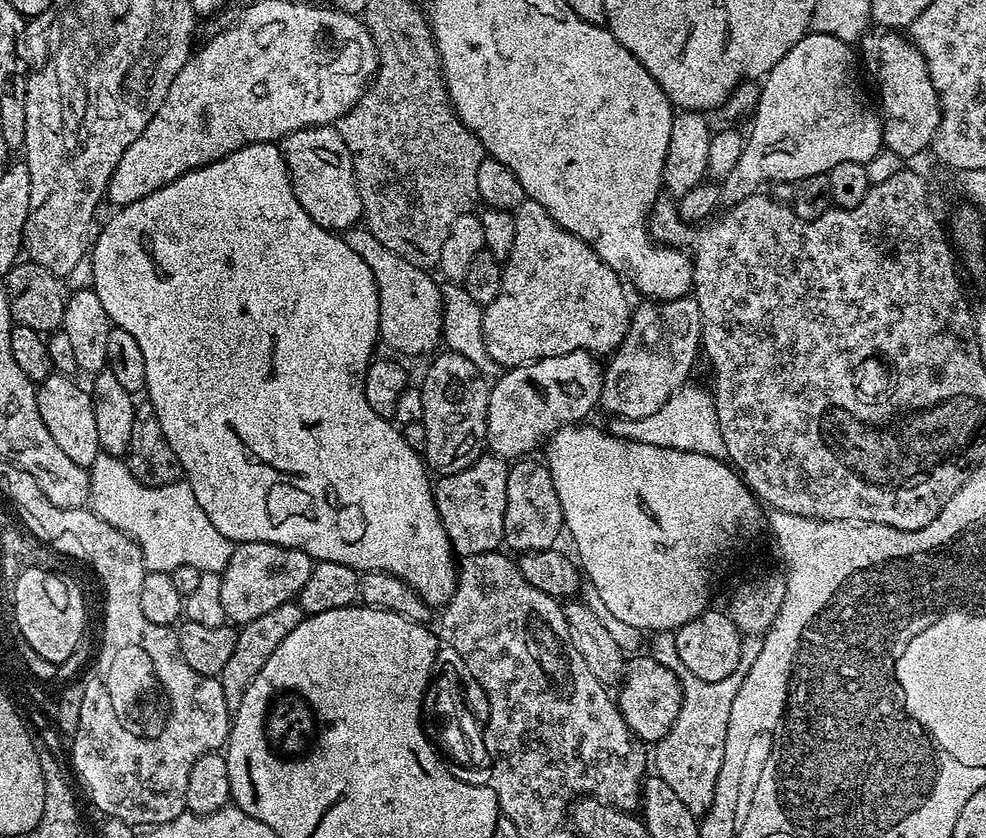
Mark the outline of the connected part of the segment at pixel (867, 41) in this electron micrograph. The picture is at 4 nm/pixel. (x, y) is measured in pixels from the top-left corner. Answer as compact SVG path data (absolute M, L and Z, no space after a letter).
M869 30L858 41L858 56L876 83L883 147L897 158L916 156L931 145L940 121L940 99L930 82L922 54L907 35L896 30Z

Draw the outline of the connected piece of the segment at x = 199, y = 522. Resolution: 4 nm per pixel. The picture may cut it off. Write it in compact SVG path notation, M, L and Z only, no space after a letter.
M103 454L93 462L90 475L92 511L136 541L142 550L147 571L172 573L178 566L194 566L200 573L221 573L226 562L230 562L233 541L228 540L226 534L214 530L214 522L206 518L188 483L173 482L161 488L151 488L134 478L121 457Z

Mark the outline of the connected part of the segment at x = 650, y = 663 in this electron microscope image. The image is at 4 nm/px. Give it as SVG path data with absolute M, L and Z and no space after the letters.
M650 654L640 656L627 665L619 685L618 707L626 726L644 741L645 745L655 746L674 726L678 718L680 703L683 700L683 690L680 680L674 671L667 669Z

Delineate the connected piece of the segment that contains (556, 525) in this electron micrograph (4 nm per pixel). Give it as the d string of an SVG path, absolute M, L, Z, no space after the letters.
M517 458L508 466L504 544L512 547L511 551L516 554L557 547L556 539L560 532L562 536L565 531L558 490L554 490L554 478L550 478L550 470L543 459L532 459L536 458Z

